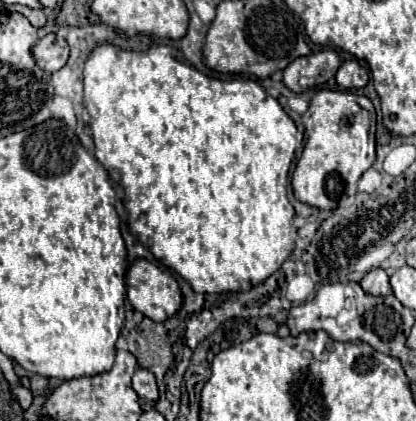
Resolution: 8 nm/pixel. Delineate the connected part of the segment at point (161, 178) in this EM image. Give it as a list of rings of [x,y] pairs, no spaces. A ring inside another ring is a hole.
[[[96,46],[84,66],[84,106],[92,116],[92,138],[94,138],[94,156],[106,168],[110,180],[124,188],[126,194],[126,212],[128,228],[140,240],[140,244],[152,252],[152,256],[162,262],[166,268],[178,272],[194,292],[202,294],[222,294],[222,292],[246,292],[262,284],[270,274],[274,274],[282,262],[294,250],[294,238],[290,236],[290,224],[294,218],[294,208],[290,204],[286,186],[294,152],[302,146],[304,136],[292,118],[284,112],[276,98],[266,94],[266,90],[246,78],[218,80],[208,78],[186,62],[178,62],[178,50],[172,46],[154,46],[146,52],[124,52],[116,46]]]

